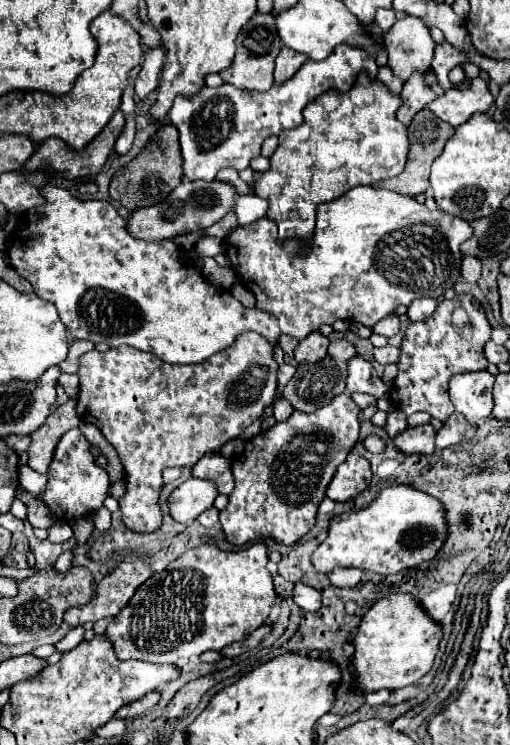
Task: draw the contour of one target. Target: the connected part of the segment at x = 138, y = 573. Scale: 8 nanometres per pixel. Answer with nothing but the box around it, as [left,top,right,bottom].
[65,562,151,628]

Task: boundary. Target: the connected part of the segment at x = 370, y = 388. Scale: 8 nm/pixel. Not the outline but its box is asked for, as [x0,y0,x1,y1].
[347,356,391,398]

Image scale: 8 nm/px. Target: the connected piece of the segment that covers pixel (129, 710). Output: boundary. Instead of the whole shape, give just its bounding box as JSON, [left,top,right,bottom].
[115,692,159,718]

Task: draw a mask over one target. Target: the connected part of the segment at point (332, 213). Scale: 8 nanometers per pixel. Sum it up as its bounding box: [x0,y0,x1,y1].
[225,186,473,340]

